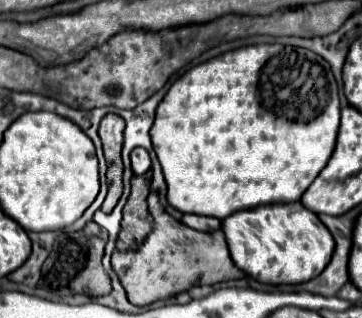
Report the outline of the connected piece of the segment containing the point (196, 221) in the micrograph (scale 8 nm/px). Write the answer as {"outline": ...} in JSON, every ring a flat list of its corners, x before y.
{"outline":[[185,214,185,216,181,218,181,222,183,222,183,224,187,224,187,226,191,226,191,228,195,228,195,230,205,230,205,232,221,228,221,220,219,220,219,218,213,218,213,216]]}

